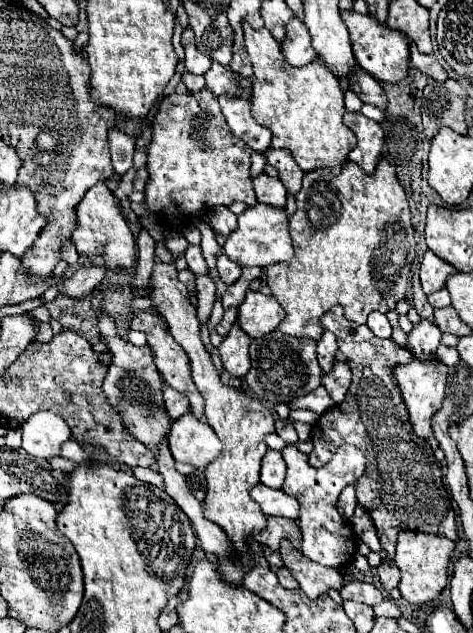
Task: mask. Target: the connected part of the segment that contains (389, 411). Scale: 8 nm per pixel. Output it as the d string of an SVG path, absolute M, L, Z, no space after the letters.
M335 305L321 317L323 329L335 333L339 351L347 357L347 365L353 373L351 387L345 395L345 401L341 405L333 405L327 413L323 413L311 431L311 443L315 445L309 453L309 463L313 467L323 467L329 463L329 457L337 451L341 445L355 445L361 449L361 453L367 457L367 469L359 477L357 483L357 501L365 507L365 511L375 521L377 535L381 539L383 549L393 557L395 545L397 545L397 533L407 531L423 531L423 533L435 533L445 535L451 541L457 541L457 529L455 529L455 511L451 507L451 499L443 487L441 479L441 465L433 457L433 449L429 443L421 437L417 437L409 425L405 403L401 401L401 395L397 391L397 385L393 381L393 367L399 363L405 363L411 359L409 349L399 347L393 339L381 339L373 335L373 331L367 325L357 325L345 317L345 309L341 305Z

